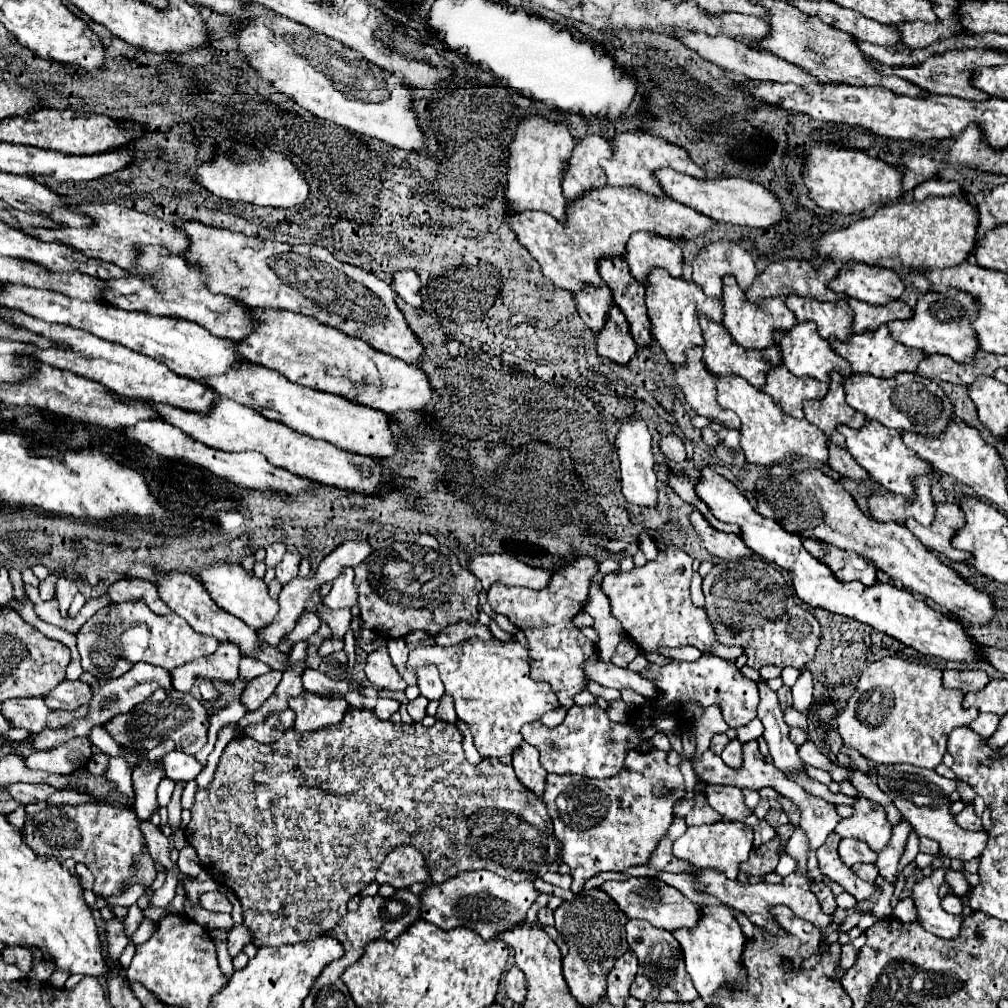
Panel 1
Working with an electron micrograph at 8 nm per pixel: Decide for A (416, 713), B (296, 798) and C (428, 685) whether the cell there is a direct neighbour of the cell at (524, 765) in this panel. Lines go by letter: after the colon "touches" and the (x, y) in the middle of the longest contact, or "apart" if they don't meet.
A: apart
B: touches (523, 784)
C: apart

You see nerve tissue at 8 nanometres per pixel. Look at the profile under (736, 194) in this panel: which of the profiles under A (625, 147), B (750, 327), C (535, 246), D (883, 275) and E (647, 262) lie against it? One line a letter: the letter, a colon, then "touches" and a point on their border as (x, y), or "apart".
A: touches (675, 171)
B: apart
C: touches (689, 207)
D: apart
E: apart

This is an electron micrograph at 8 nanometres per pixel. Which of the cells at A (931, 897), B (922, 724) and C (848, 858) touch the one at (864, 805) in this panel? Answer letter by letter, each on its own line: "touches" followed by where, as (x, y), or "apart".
A: apart
B: apart
C: touches (861, 841)

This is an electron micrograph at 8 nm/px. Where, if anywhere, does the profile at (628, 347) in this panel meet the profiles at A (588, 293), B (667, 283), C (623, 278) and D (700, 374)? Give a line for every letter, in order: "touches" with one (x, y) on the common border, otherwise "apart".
A: touches (605, 319)
B: apart
C: touches (628, 324)
D: apart

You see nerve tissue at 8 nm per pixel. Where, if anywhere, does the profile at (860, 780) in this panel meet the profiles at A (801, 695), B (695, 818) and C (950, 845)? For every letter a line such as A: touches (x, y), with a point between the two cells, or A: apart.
A: apart
B: apart
C: touches (887, 797)

